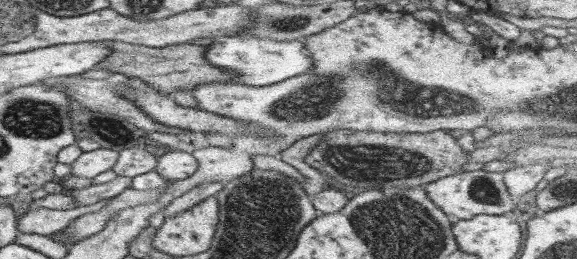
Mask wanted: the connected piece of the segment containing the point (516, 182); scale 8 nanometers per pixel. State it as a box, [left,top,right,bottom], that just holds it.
[502,164,549,198]

